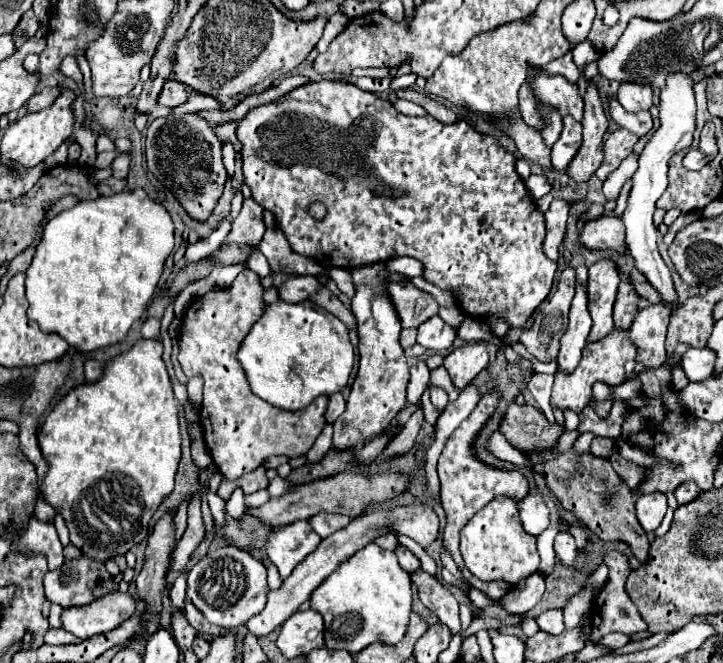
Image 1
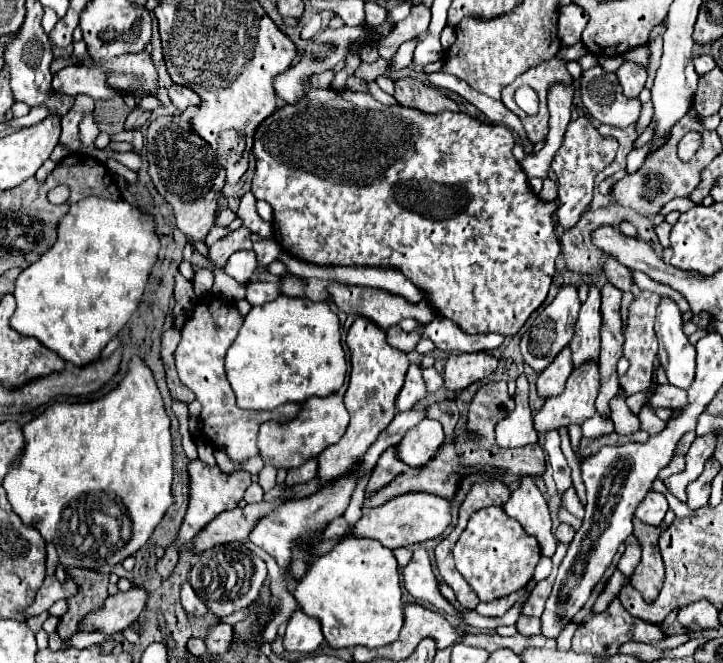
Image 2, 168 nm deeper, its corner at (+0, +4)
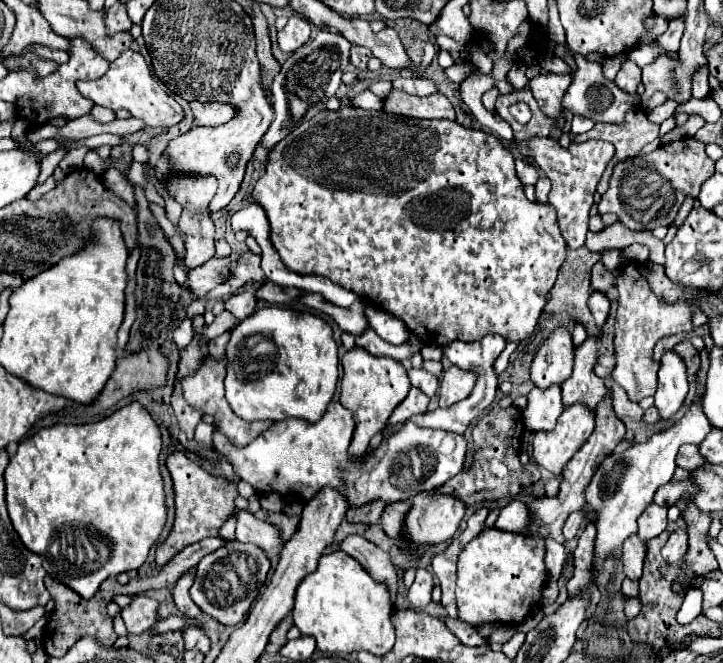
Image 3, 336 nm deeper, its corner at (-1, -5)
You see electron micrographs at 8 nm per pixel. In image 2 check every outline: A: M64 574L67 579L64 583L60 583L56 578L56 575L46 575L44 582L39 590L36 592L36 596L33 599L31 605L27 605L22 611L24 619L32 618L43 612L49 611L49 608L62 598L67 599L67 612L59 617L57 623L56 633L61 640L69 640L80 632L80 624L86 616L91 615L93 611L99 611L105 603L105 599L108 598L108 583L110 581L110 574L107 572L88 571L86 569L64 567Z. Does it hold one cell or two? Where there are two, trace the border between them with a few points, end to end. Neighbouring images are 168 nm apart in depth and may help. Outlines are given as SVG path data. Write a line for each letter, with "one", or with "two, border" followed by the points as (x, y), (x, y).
A: two, border (67, 579), (75, 586), (75, 591), (67, 599)

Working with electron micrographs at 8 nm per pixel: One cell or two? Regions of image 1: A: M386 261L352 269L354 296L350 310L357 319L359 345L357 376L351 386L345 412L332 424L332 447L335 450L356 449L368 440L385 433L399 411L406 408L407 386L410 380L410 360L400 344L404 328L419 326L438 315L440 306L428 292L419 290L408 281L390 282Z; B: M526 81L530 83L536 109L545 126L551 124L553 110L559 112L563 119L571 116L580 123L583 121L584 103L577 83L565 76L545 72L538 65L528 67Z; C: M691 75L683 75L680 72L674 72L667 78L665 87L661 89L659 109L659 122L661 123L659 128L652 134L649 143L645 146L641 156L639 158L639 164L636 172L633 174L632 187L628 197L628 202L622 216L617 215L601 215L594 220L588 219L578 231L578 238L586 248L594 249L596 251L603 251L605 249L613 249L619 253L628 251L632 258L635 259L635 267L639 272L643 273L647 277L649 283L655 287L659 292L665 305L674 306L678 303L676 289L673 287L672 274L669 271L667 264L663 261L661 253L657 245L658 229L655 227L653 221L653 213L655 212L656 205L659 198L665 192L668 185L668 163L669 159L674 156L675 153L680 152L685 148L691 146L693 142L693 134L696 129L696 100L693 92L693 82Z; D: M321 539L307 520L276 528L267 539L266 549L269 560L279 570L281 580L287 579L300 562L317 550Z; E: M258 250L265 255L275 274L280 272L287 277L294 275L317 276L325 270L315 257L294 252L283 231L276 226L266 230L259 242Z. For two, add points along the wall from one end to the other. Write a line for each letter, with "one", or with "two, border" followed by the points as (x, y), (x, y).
A: two, border (389, 283), (387, 285), (387, 293), (390, 296), (402, 328)
B: one
C: two, border (620, 216), (625, 230), (625, 249)
D: one
E: one

